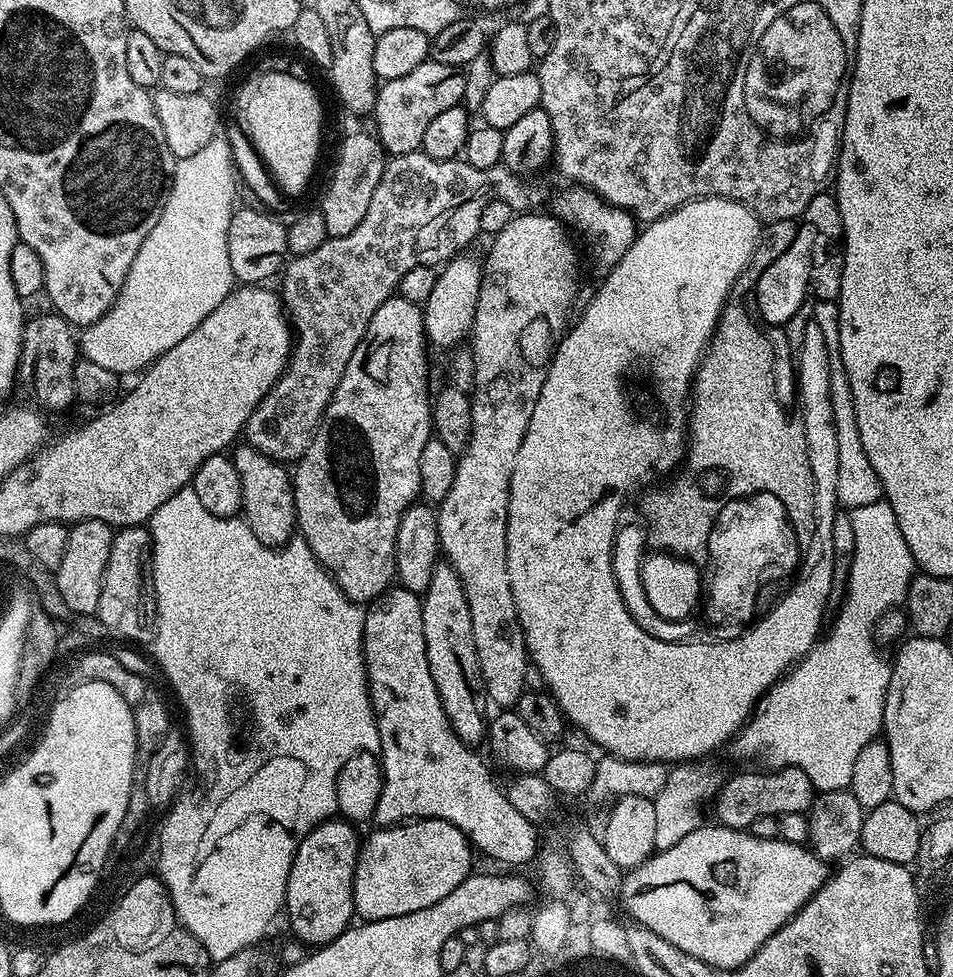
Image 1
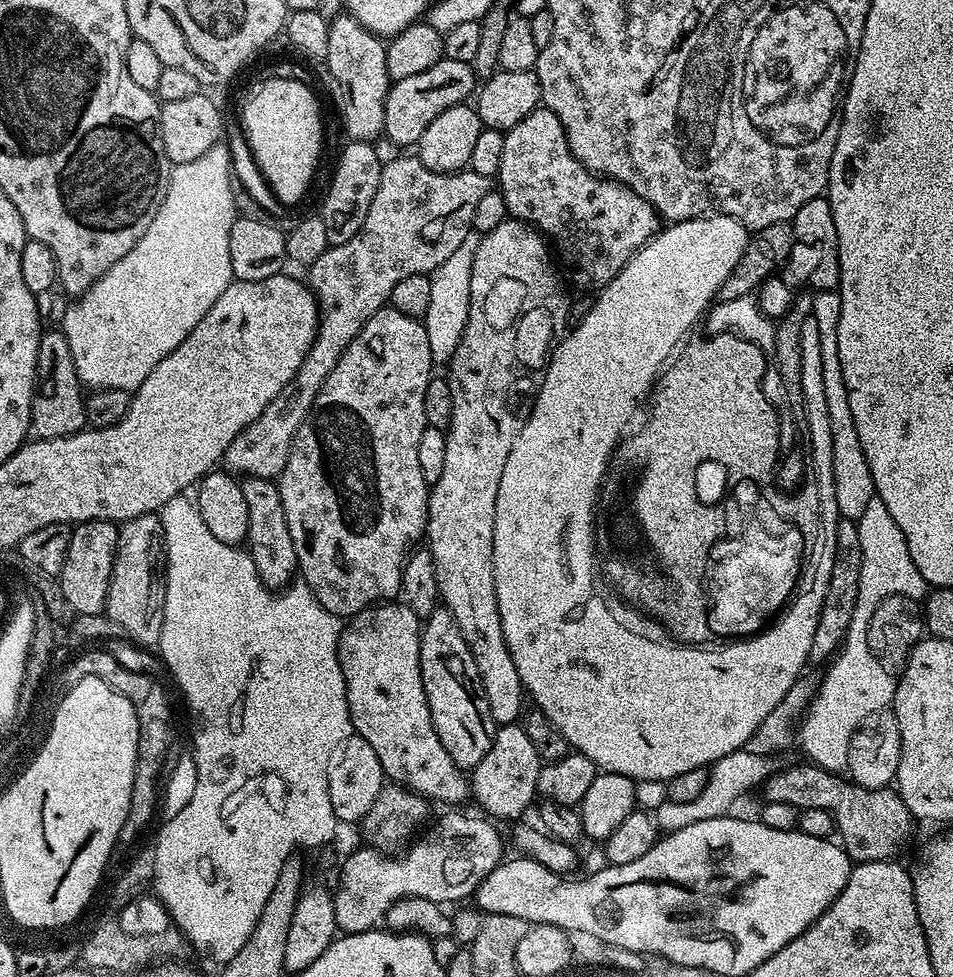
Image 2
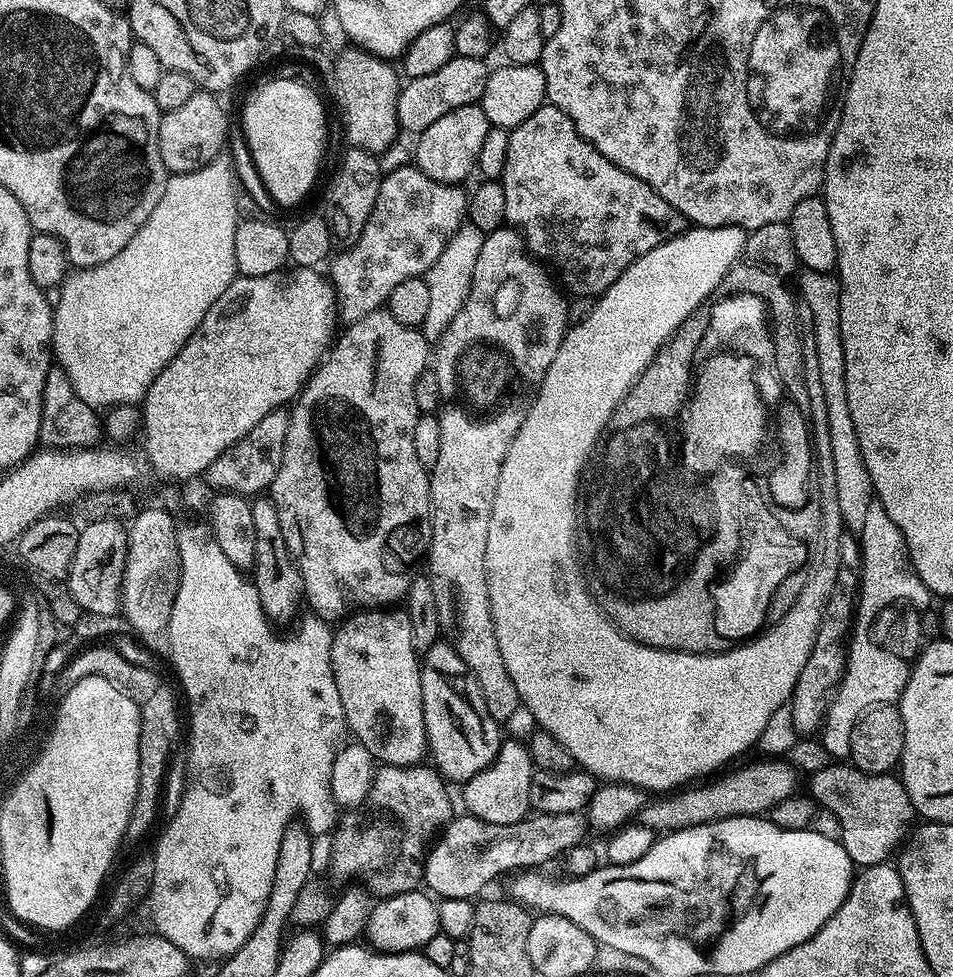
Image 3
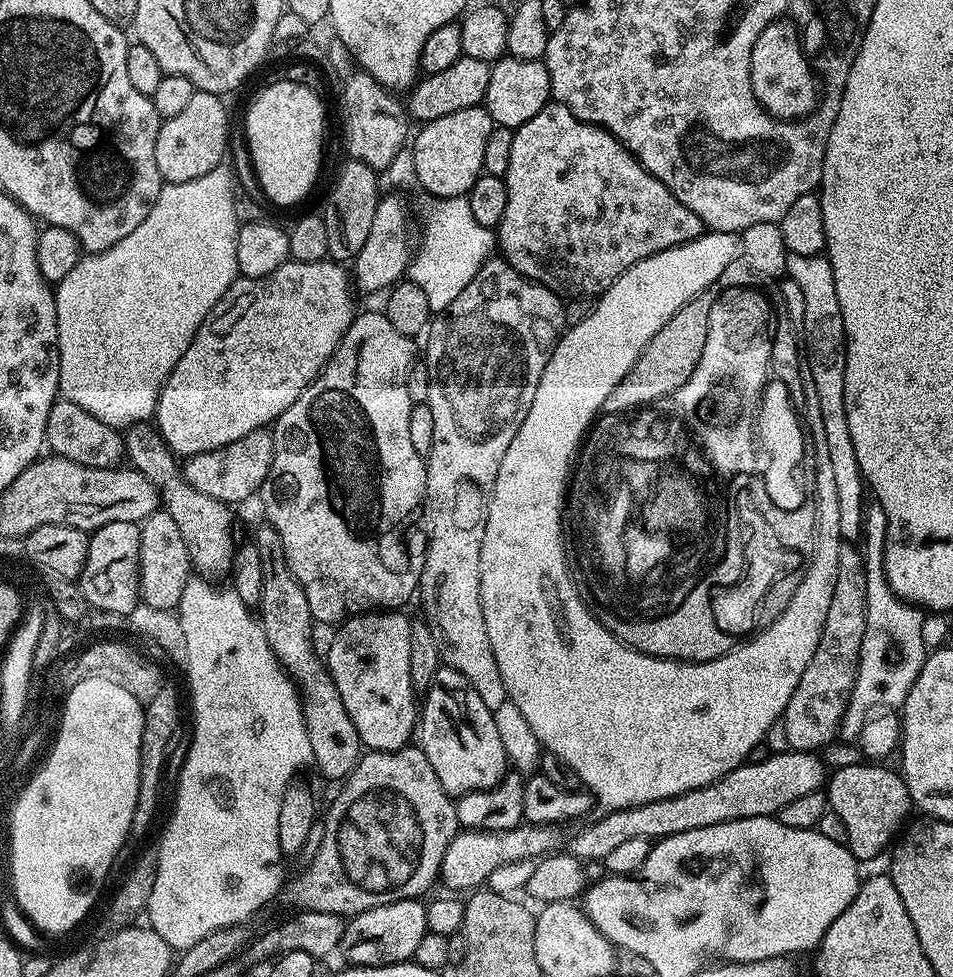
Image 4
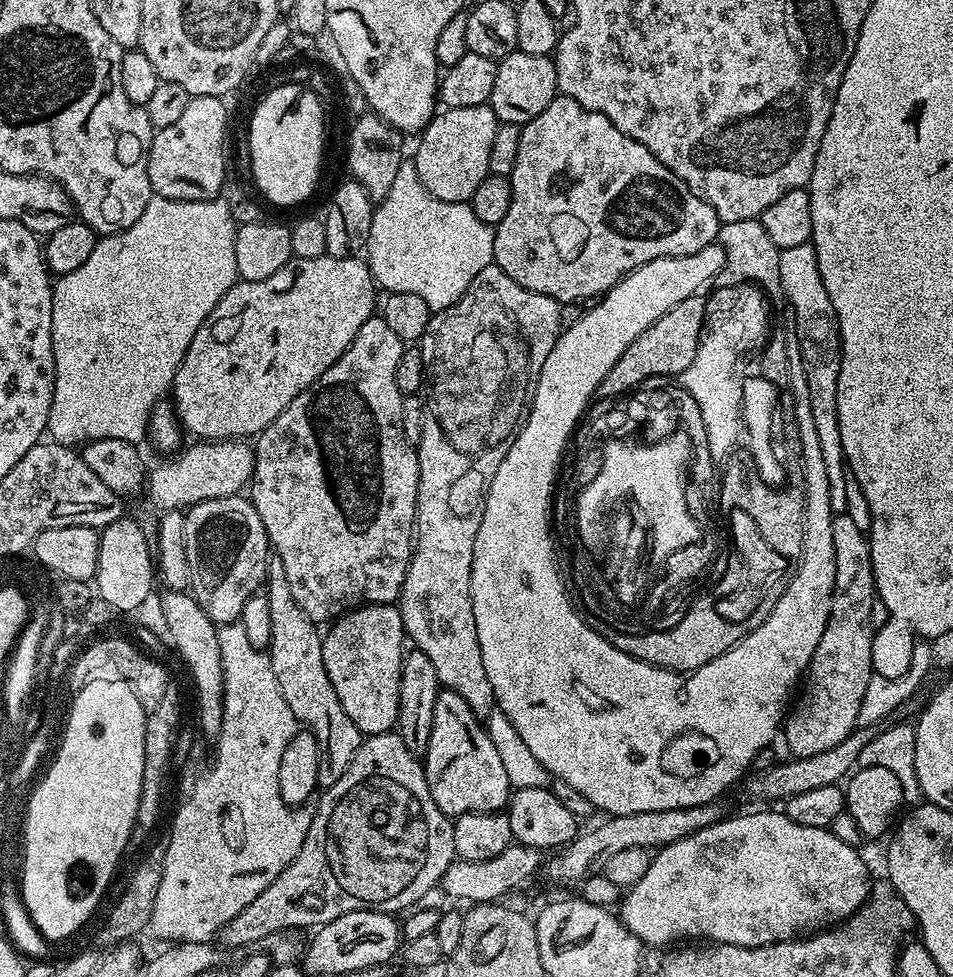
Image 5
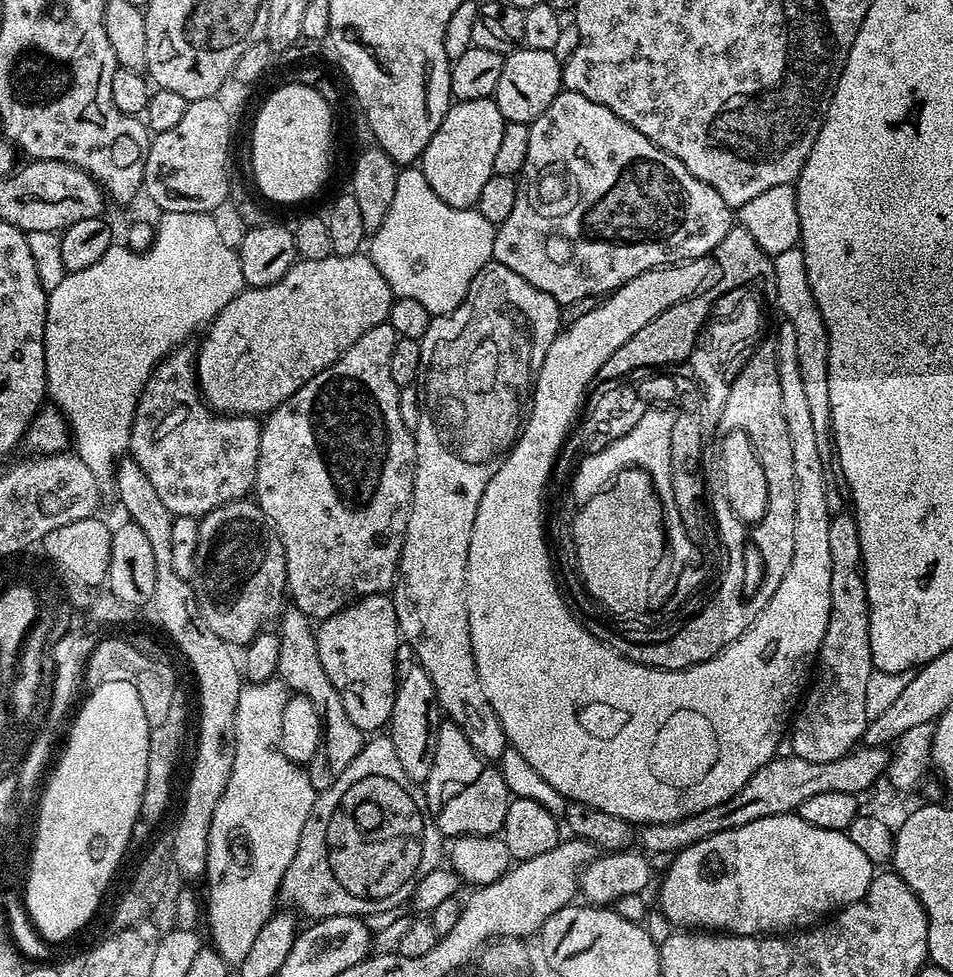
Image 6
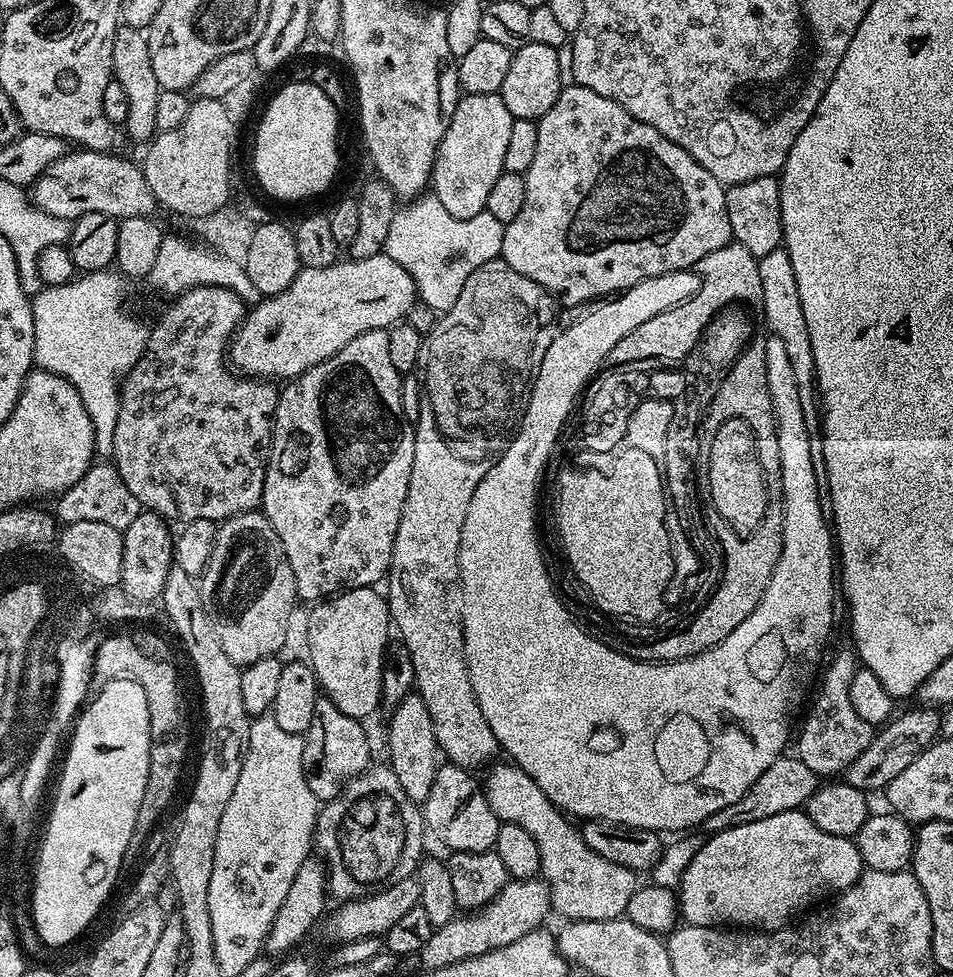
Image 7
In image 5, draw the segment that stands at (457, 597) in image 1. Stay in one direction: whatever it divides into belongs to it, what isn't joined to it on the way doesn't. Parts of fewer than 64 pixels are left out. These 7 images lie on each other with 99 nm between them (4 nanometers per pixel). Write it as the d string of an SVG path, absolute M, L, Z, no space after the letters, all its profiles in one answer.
M449 688L438 694L434 702L434 726L430 726L430 742L428 749L422 754L422 763L426 782L430 786L430 798L434 798L434 806L438 806L442 814L455 818L471 812L499 812L507 809L510 787L501 756L495 750L481 717L474 715L470 706L466 706L466 698L462 698L462 694Z

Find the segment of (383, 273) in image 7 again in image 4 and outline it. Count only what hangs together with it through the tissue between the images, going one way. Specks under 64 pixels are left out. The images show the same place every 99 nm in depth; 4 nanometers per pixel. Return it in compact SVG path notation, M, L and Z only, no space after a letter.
M328 258L318 262L298 262L289 259L287 264L278 266L278 270L274 270L274 274L262 278L240 276L229 286L226 294L212 307L210 314L194 334L190 346L186 346L186 354L182 354L182 358L178 358L174 370L168 375L168 381L160 388L160 397L156 403L154 413L154 423L160 429L160 438L168 445L169 452L180 458L187 458L199 452L218 450L254 430L268 428L275 424L276 419L286 409L294 406L294 402L302 394L302 390L306 390L308 385L314 383L320 371L328 364L330 357L336 353L336 347L342 342L346 330L352 325L353 319L357 315L358 308L352 305L352 288L354 289L354 284L349 273L348 276L344 273L344 268L343 263L333 262Z

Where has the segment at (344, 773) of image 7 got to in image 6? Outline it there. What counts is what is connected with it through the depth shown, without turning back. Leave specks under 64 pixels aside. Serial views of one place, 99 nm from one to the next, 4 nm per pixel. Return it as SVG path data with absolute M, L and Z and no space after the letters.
M295 606L285 607L278 621L278 635L280 645L276 671L279 679L283 680L293 693L310 698L310 702L314 702L314 710L318 710L322 718L320 745L314 758L306 766L308 777L310 782L317 786L333 784L342 774L342 770L346 770L346 766L350 766L350 762L358 758L366 739L365 733L361 732L358 726L354 726L350 718L346 718L342 698L338 690L334 690L330 678L326 678L326 670L322 670L322 658L318 658L318 642L313 621Z

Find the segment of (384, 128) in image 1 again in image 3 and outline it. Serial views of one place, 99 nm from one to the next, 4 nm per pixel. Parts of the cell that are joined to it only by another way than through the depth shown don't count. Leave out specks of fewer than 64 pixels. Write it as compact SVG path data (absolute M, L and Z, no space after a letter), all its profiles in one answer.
M453 56L446 66L434 70L434 74L426 74L423 78L408 80L401 87L398 98L398 122L406 133L419 134L430 126L430 122L438 122L442 114L450 114L450 110L458 110L458 106L479 104L482 90L486 90L486 82L490 71L489 65L478 58Z

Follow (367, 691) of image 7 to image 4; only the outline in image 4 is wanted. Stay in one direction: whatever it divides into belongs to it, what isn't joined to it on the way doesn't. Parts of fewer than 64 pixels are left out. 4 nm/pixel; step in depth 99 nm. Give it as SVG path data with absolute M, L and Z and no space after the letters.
M373 610L365 612L359 616L350 616L343 624L335 629L336 637L332 640L332 645L326 652L326 663L328 672L332 675L334 686L338 686L338 694L342 694L342 706L346 706L346 714L350 714L350 722L354 722L354 730L358 730L358 738L365 749L374 752L396 752L398 749L405 747L408 740L413 739L414 729L418 724L418 696L412 686L410 678L410 634L412 633L413 621L404 617L405 613L400 610Z

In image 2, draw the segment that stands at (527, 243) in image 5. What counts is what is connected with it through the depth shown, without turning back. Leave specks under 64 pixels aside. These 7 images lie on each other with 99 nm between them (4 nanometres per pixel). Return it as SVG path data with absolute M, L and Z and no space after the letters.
M543 106L526 114L526 118L518 122L518 126L509 128L504 133L498 190L504 196L509 217L531 224L541 236L547 238L559 263L568 267L573 282L592 292L591 294L599 293L608 285L629 264L632 255L662 228L660 213L650 202L646 202L646 198L634 194L634 190L630 190L625 184L594 173L582 162L578 162L578 158L570 150L566 130L558 114Z

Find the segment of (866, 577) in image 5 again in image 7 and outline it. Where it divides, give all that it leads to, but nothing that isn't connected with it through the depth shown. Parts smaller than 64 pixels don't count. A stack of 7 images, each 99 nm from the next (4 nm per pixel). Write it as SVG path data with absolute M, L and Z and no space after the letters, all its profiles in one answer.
M845 646L836 657L828 664L828 669L824 672L824 681L820 684L820 693L816 697L811 697L810 707L807 709L808 717L804 720L804 725L799 725L798 735L794 740L795 755L810 770L814 770L817 778L836 778L843 774L846 769L870 746L874 735L874 725L866 722L850 702L848 687L854 678L858 667L858 657L851 647Z

